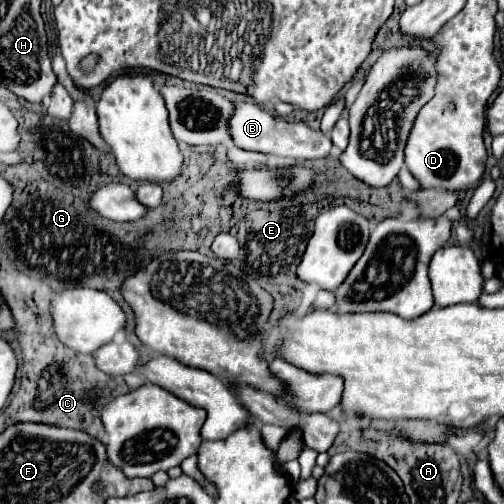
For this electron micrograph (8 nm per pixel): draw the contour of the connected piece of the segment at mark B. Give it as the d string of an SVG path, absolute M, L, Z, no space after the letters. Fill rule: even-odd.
M236 102L234 114L230 116L230 122L228 122L228 130L238 148L264 152L272 156L314 160L314 158L326 158L332 150L330 136L322 134L320 130L312 130L304 122L286 122L284 118L276 118L252 102Z

